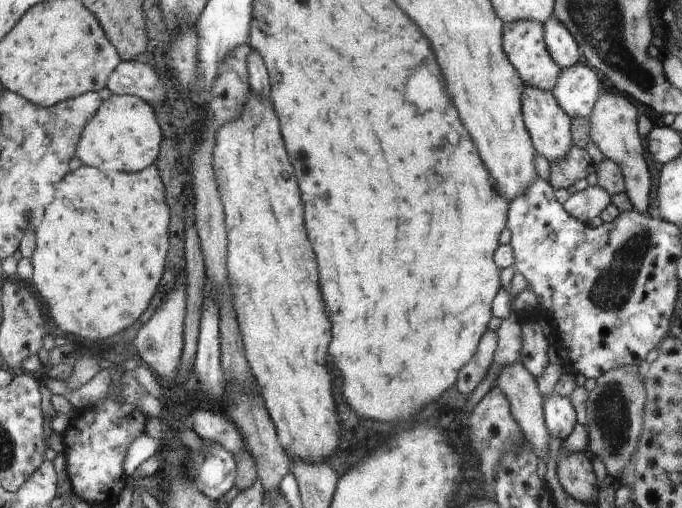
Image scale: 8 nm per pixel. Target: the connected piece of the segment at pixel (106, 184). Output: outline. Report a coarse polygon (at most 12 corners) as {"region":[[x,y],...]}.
{"region":[[90,165],[36,228],[69,338],[139,322],[166,266],[156,165]]}

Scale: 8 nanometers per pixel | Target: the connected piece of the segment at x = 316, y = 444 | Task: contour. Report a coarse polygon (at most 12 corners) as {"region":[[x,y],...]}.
{"region":[[249,90],[217,127],[227,278],[291,463],[340,426],[298,180]]}

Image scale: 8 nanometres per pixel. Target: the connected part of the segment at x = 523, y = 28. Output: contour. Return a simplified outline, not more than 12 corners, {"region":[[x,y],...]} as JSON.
{"region":[[506,24],[506,56],[525,86],[552,91],[562,68],[544,25]]}

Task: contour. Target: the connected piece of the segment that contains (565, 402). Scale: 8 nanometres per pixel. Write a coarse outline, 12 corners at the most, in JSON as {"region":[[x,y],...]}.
{"region":[[552,393],[544,399],[544,424],[566,440],[577,422],[570,399]]}

